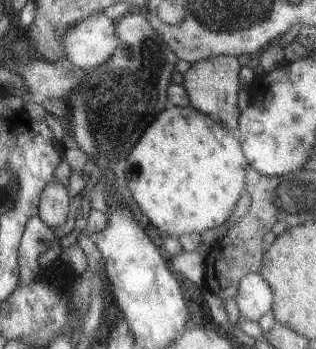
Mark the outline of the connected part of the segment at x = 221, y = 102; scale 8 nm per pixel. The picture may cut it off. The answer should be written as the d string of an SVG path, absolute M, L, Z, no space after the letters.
M220 54L219 56L212 56L205 60L193 63L186 71L184 82L189 95L189 103L194 109L205 113L207 116L213 116L220 120L224 125L235 131L237 127L237 119L240 111L237 106L238 101L238 73L240 71L240 63L236 56L227 56Z

